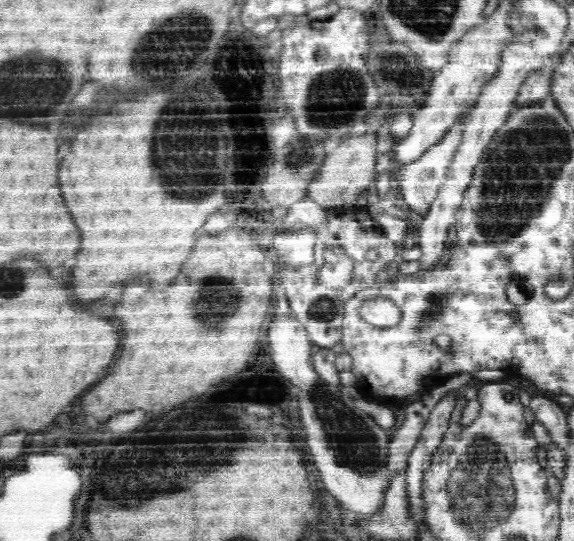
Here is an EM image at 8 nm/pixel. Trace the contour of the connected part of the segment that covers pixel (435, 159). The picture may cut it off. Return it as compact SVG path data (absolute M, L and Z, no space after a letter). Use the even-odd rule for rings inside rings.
M462 125L455 126L454 129L449 130L441 142L436 142L433 146L428 147L429 150L425 154L421 154L415 162L411 162L407 165L398 166L400 171L396 182L401 184L403 188L403 196L407 200L407 204L411 206L411 210L415 210L417 214L421 216L427 216L429 212L429 206L433 204L441 184L443 184L445 173L447 172L447 166L451 162L451 157L455 152L456 146L460 143Z

